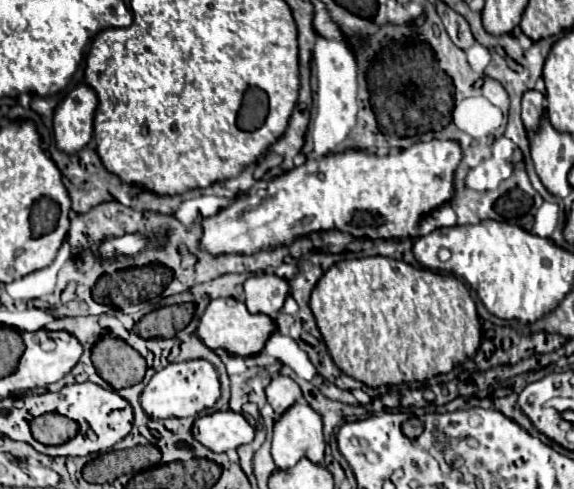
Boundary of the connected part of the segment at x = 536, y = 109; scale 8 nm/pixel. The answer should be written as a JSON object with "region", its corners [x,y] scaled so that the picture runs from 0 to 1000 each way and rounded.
{"region":[[[916,186],[909,198],[909,247],[920,272],[934,272],[941,260],[941,247],[948,239],[948,194],[937,186]]]}

